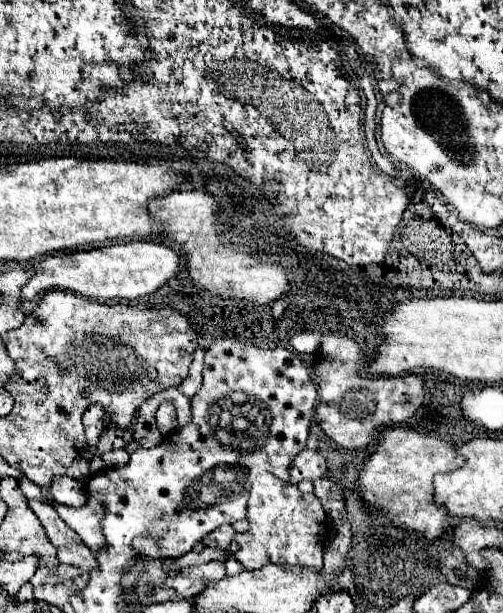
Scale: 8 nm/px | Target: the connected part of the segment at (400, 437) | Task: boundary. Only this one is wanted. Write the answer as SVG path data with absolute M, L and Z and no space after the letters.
M389 427L381 431L377 451L367 459L359 475L359 495L369 509L385 511L397 527L439 539L445 533L447 509L433 501L433 477L465 465L465 457L449 441L421 435L409 427Z

